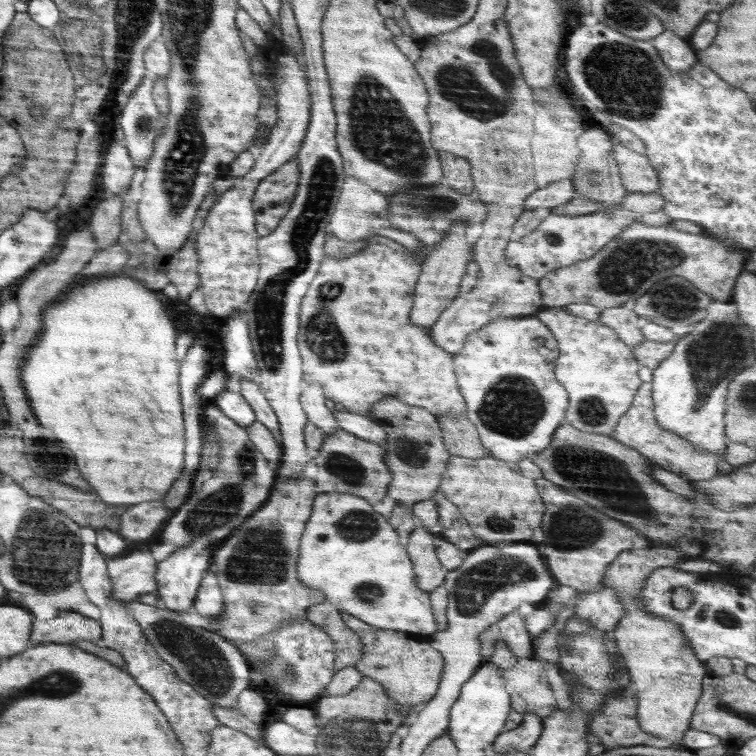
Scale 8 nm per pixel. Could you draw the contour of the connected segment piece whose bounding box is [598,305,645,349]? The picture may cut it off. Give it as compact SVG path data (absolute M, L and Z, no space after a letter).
M624 305L602 309L598 318L600 324L612 328L620 340L631 349L642 344L645 339L641 331L642 321L634 310L627 309Z

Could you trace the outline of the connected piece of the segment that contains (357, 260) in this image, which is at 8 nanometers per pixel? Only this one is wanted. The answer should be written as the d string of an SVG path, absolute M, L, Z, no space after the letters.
M384 236L368 238L366 247L348 256L348 262L323 258L308 286L308 292L304 294L299 316L300 334L297 344L302 356L305 385L319 385L325 400L364 417L368 417L375 405L384 398L397 399L400 403L422 408L436 418L441 415L467 415L466 402L460 393L454 370L453 354L436 344L429 330L410 323L410 312L421 272L421 264L406 247Z

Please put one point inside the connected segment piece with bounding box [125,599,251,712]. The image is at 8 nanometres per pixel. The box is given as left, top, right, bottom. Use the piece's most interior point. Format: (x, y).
(215, 667)

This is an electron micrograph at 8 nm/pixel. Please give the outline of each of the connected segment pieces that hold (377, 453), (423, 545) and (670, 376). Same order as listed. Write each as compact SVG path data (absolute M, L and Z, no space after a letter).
M340 429L336 435L325 438L319 451L320 454L314 459L318 468L314 480L316 494L348 493L367 500L372 507L386 496L392 482L392 471L386 465L384 448Z
M416 527L404 542L408 556L413 564L414 580L418 588L431 593L445 581L447 571L436 554L440 534L426 528Z
M738 312L724 322L702 320L690 332L685 331L672 354L653 369L656 424L698 451L724 455L728 446L724 426L727 387L742 370L755 364L753 336Z

